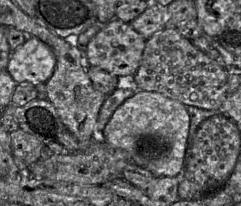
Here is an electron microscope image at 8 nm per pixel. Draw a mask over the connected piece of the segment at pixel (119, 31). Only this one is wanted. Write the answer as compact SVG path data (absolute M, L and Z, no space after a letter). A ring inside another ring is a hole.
M113 18L83 50L85 64L98 67L117 78L134 78L146 40L129 23Z

